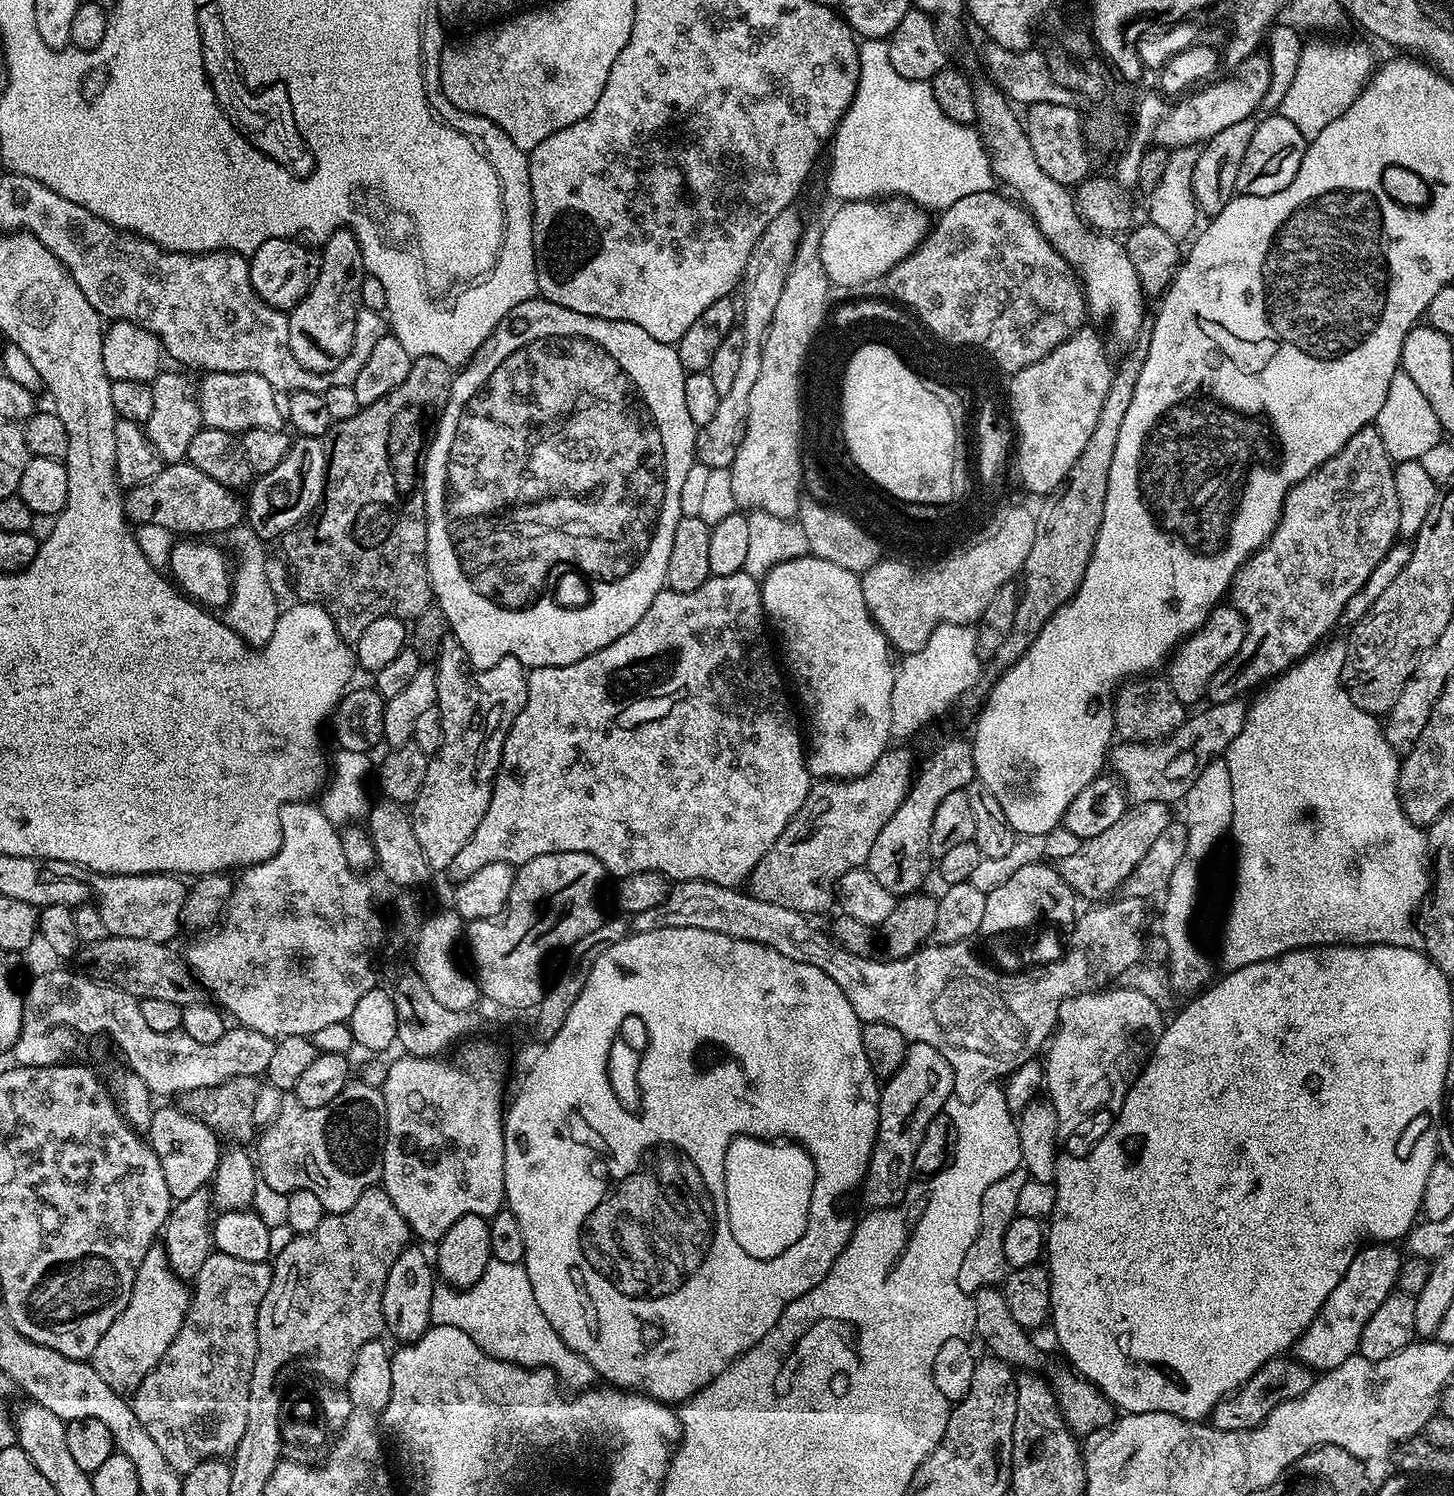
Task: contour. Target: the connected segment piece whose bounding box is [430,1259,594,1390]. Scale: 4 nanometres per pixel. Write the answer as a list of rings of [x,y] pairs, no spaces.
[[[491,1259],[482,1278],[469,1288],[458,1289],[450,1284],[437,1283],[432,1290],[430,1320],[433,1325],[454,1326],[470,1334],[474,1343],[489,1356],[525,1368],[551,1370],[565,1385],[573,1384],[576,1390],[583,1389],[583,1384],[593,1379],[594,1373],[587,1360],[569,1350],[554,1326],[546,1322],[546,1314],[542,1314],[534,1299],[534,1290],[530,1290],[530,1278],[523,1263]]]

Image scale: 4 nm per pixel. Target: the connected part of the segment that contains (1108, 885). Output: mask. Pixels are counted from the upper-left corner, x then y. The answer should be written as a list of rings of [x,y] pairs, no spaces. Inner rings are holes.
[[[1146,802],[1129,807],[1122,814],[1122,818],[1118,818],[1114,826],[1110,826],[1110,830],[1102,830],[1102,834],[1083,841],[1073,855],[1059,861],[1060,876],[1072,887],[1077,897],[1084,899],[1085,896],[1086,899],[1092,900],[1088,902],[1100,902],[1111,897],[1111,892],[1123,885],[1158,836],[1174,820],[1174,816],[1168,812],[1171,812],[1169,805],[1162,802]]]

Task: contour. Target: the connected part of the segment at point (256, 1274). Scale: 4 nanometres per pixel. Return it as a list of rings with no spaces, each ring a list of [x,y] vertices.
[[[215,1250],[209,1251],[208,1256],[191,1281],[188,1313],[184,1315],[184,1321],[178,1330],[178,1334],[169,1342],[166,1354],[162,1354],[160,1361],[146,1373],[140,1385],[134,1390],[134,1395],[130,1400],[134,1414],[138,1414],[138,1422],[142,1422],[142,1426],[146,1426],[146,1434],[150,1434],[150,1438],[154,1438],[158,1450],[162,1450],[163,1457],[166,1458],[166,1462],[175,1472],[183,1474],[194,1470],[194,1466],[198,1466],[198,1462],[231,1457],[238,1446],[238,1442],[242,1442],[242,1434],[246,1434],[246,1414],[250,1414],[250,1378],[254,1374],[254,1358],[258,1354],[256,1319],[258,1318],[258,1310],[262,1306],[262,1298],[266,1298],[266,1290],[270,1290],[271,1281],[271,1263],[263,1260],[246,1262],[242,1258],[234,1258],[230,1254],[222,1254]]]

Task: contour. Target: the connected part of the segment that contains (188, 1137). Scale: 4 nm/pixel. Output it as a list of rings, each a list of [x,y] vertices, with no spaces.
[[[157,1107],[152,1113],[152,1121],[146,1133],[147,1139],[152,1145],[154,1154],[162,1166],[162,1178],[166,1180],[166,1190],[172,1195],[173,1201],[185,1200],[194,1194],[194,1190],[205,1187],[216,1175],[216,1167],[222,1155],[222,1147],[216,1142],[217,1135],[208,1128],[201,1120],[187,1111],[179,1112],[176,1108]]]

